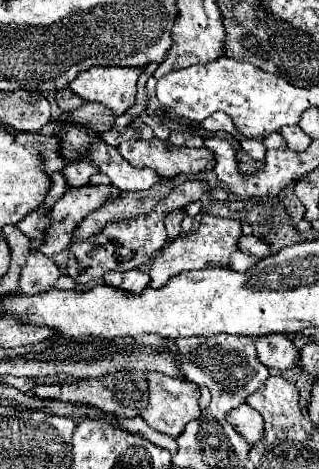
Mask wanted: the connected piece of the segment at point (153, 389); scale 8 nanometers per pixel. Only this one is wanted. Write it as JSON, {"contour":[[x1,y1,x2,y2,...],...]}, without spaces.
{"contour":[[147,371,145,375,147,375,147,383,149,383,149,405,141,413,143,421,149,427,153,427,155,431,167,433,171,437,179,437,183,427,189,421,199,419,199,415,201,415,201,409,197,405,197,401,199,401,199,385,191,383,191,381,167,377,163,373,153,373,153,371]]}

